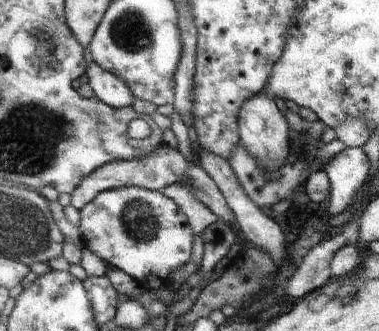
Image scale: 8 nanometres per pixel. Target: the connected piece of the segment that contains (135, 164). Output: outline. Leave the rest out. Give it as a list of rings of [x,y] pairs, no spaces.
[[[170,145],[161,146],[156,153],[146,155],[144,158],[132,159],[132,161],[116,161],[108,163],[99,170],[93,171],[83,181],[83,185],[72,196],[72,204],[79,210],[83,210],[88,204],[92,203],[102,192],[110,191],[110,189],[120,189],[120,187],[142,187],[152,190],[163,190],[166,187],[180,183],[180,181],[188,181],[188,187],[192,189],[192,193],[196,195],[196,199],[204,204],[206,209],[210,209],[212,213],[220,220],[229,224],[237,233],[241,242],[245,242],[244,236],[240,233],[236,218],[228,203],[221,194],[214,180],[202,169],[198,164],[192,163],[186,159],[186,155],[182,155],[177,149]]]

